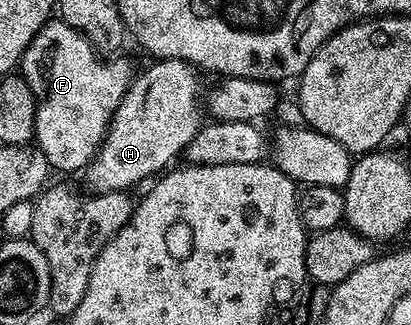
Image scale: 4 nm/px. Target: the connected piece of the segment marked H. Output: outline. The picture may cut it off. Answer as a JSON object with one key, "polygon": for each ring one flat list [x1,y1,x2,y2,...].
{"polygon":[[160,58,149,69,145,70,140,76,139,74,132,80,132,83,125,95,121,99,121,103,118,104,117,111,114,112,113,119,110,121,110,127,107,129,106,137,103,140,101,148,95,153,94,159,83,171,85,181,87,183,86,188,90,192,94,193,115,193,124,192,130,190,131,186,145,180,147,177,160,174,163,170,166,170,173,162,171,162,178,154,179,156,186,150,187,145,196,137,196,133,203,126,203,119,201,119,201,103,199,97,201,95,201,85,197,76,198,72,195,67,188,64,187,61,173,60,171,58]]}

